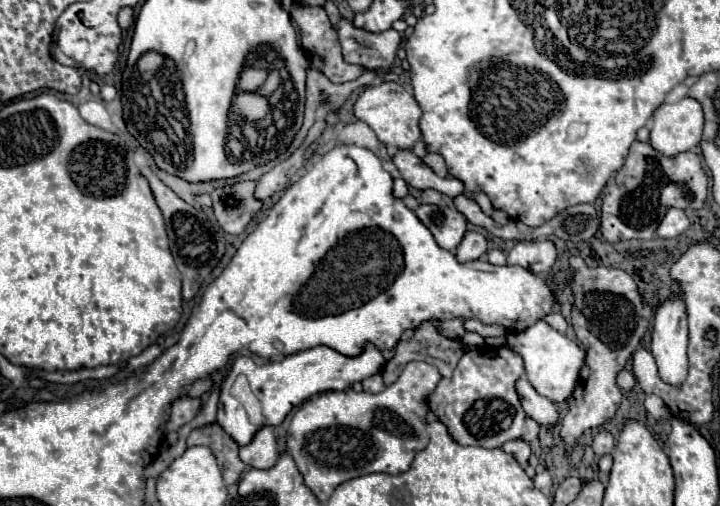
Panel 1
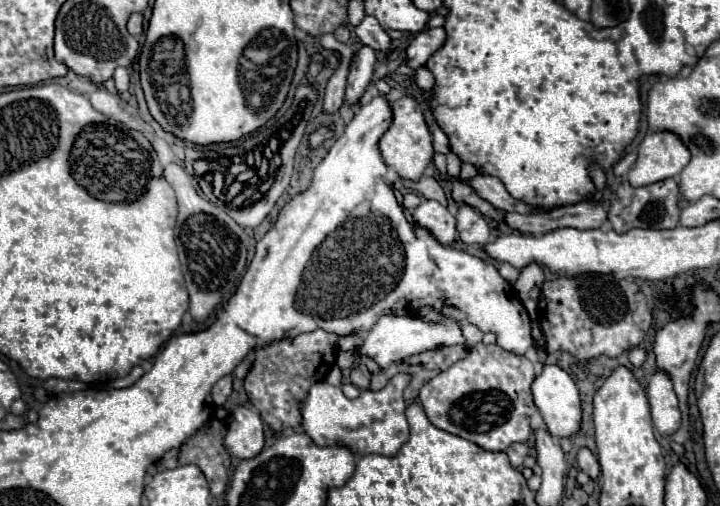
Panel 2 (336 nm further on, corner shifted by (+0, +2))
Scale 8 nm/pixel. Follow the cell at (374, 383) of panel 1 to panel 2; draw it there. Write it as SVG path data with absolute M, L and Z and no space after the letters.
M357 363L353 365L353 371L351 371L351 383L359 389L369 389L369 379L371 379L371 373L369 369L363 365L363 363Z

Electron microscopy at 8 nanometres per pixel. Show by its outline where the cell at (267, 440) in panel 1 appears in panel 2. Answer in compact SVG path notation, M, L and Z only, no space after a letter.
M235 407L229 417L223 445L229 455L237 459L251 459L261 453L265 445L263 421L251 407Z

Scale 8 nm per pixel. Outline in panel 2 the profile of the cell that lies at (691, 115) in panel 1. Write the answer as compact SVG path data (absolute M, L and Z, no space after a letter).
M647 133L639 145L639 155L629 171L633 187L673 179L689 163L689 149L673 133Z

